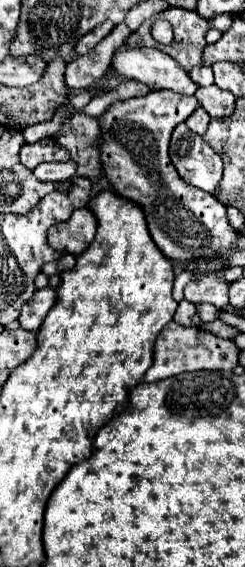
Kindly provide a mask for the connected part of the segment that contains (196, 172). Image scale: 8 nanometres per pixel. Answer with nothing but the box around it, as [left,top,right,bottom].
[169,124,223,196]

